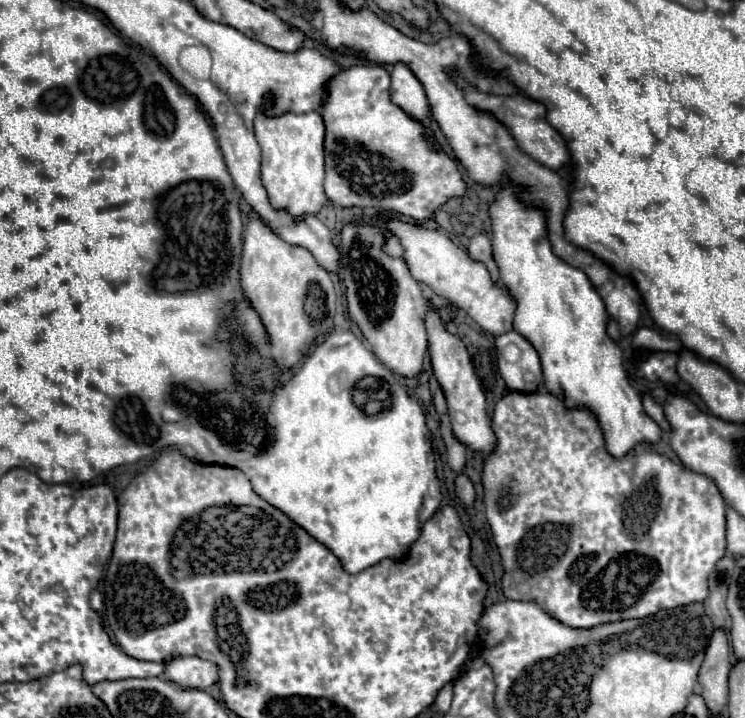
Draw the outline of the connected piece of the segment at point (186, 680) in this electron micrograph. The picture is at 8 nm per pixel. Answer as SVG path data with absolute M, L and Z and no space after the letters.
M177 657L167 663L163 677L185 689L207 689L219 681L219 667L199 657Z

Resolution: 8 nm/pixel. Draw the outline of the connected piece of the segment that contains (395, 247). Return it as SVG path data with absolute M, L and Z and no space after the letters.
M393 235L385 237L385 245L383 245L383 251L385 251L389 257L401 257L401 255L403 255L403 249L401 249L401 245L399 245L397 237L393 237Z

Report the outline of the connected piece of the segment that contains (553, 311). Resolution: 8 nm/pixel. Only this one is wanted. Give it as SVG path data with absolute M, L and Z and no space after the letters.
M501 189L495 203L491 205L491 223L493 223L493 259L499 267L503 287L515 301L513 329L521 333L537 349L547 391L563 397L565 407L569 409L587 409L591 415L595 415L603 431L605 447L615 459L625 457L635 445L643 441L647 445L651 445L651 441L659 441L662 435L661 427L649 415L645 415L641 397L629 385L627 373L623 369L621 349L607 335L607 313L601 297L593 293L593 287L589 285L589 279L585 277L583 271L573 269L557 255L553 255L545 231L543 211L519 203L519 199L515 197L515 189Z

